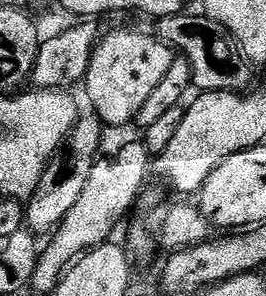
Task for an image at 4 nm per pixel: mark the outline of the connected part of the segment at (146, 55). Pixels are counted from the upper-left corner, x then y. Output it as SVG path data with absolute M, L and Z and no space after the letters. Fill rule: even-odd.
M119 28L102 37L95 46L95 52L89 62L85 89L87 100L91 103L90 111L103 121L104 125L119 128L122 124L130 125L137 110L145 106L149 94L161 83L161 78L174 62L176 53L170 44L160 40L158 35L138 32L135 28Z

